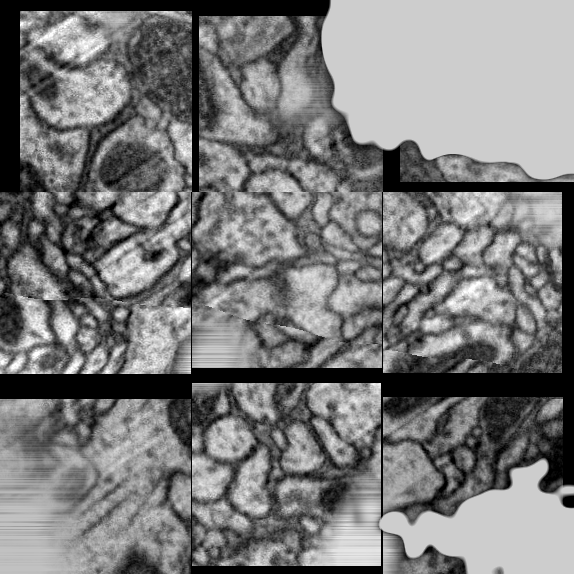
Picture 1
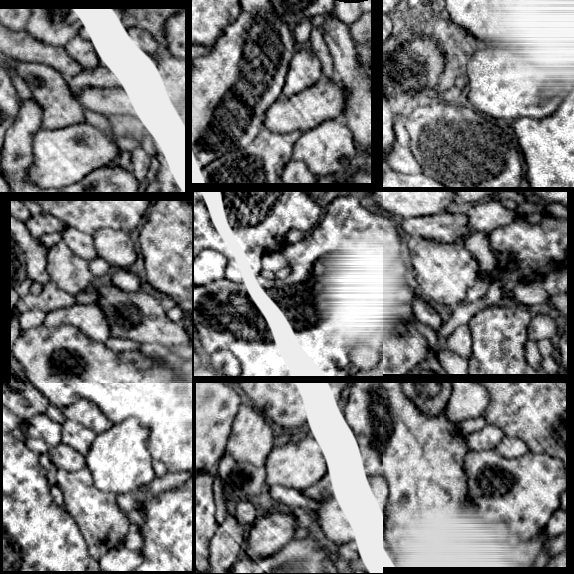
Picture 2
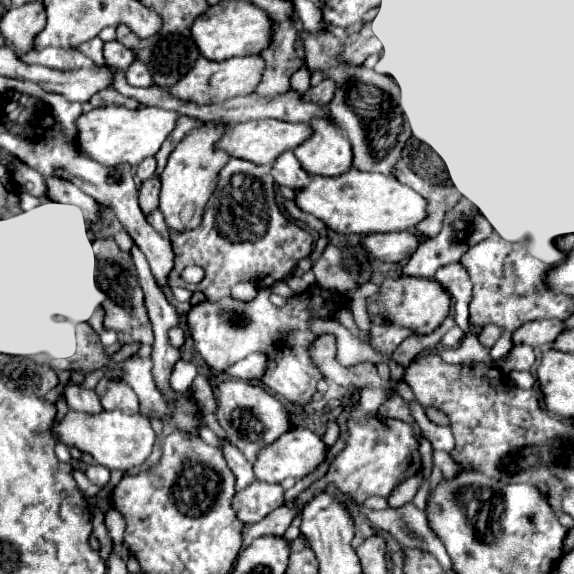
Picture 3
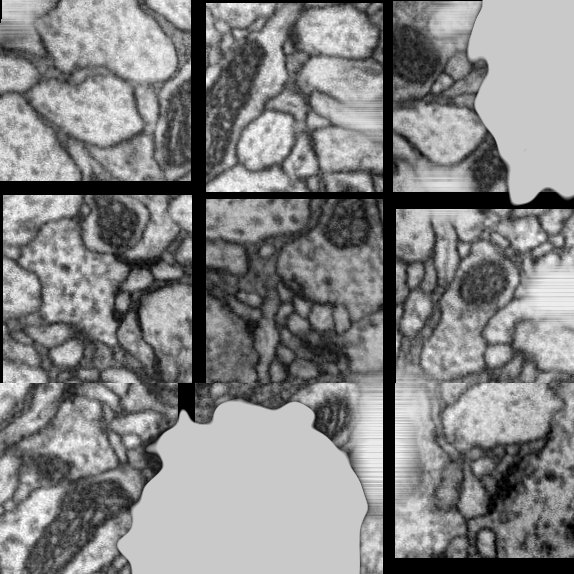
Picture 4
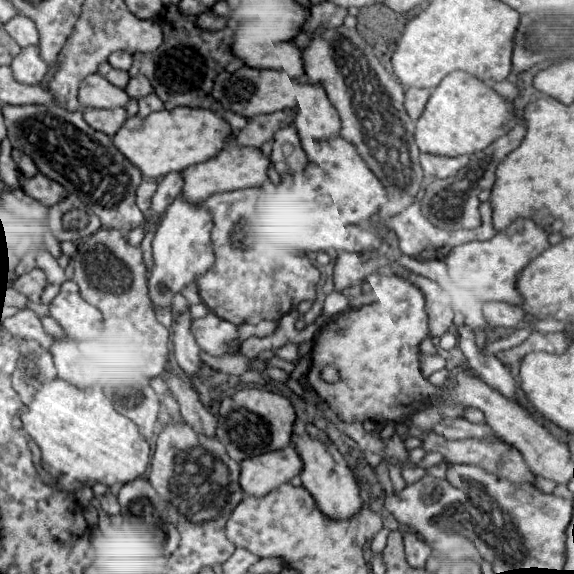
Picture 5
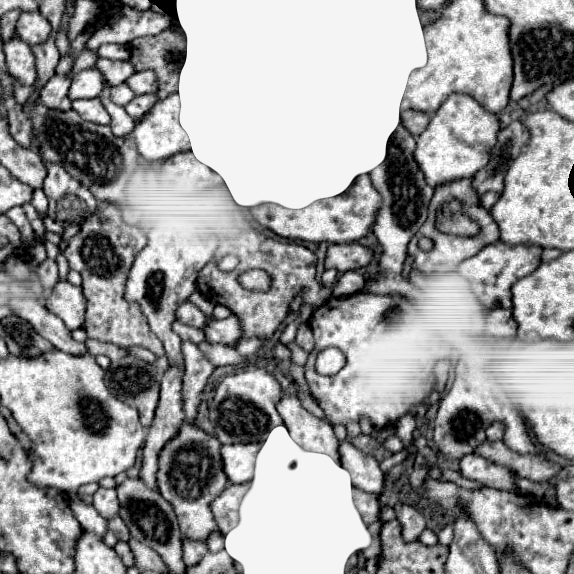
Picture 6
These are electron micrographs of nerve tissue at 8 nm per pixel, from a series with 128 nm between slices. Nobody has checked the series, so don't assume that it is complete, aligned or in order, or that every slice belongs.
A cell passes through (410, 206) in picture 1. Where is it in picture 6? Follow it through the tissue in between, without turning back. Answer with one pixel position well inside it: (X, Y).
(293, 268)

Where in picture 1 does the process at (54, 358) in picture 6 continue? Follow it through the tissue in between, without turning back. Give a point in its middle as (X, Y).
(395, 475)

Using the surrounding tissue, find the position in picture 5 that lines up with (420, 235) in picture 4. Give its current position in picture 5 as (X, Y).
(171, 231)

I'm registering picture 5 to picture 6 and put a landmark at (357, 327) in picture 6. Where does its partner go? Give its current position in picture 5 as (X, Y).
(362, 340)

